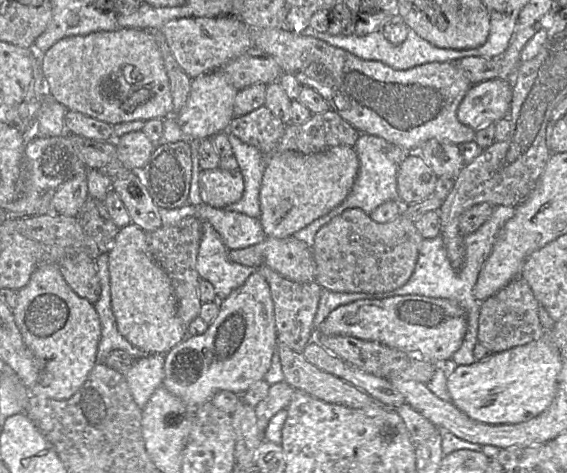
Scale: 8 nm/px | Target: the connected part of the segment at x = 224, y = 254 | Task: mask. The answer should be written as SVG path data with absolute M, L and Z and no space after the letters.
M190 203L179 208L161 208L159 214L164 226L172 226L188 217L201 221L201 238L196 261L199 277L209 281L215 290L216 301L224 300L232 291L244 284L257 268L232 262L228 259L229 250L244 249L263 241L266 237L260 219L236 211L214 208L207 204Z

